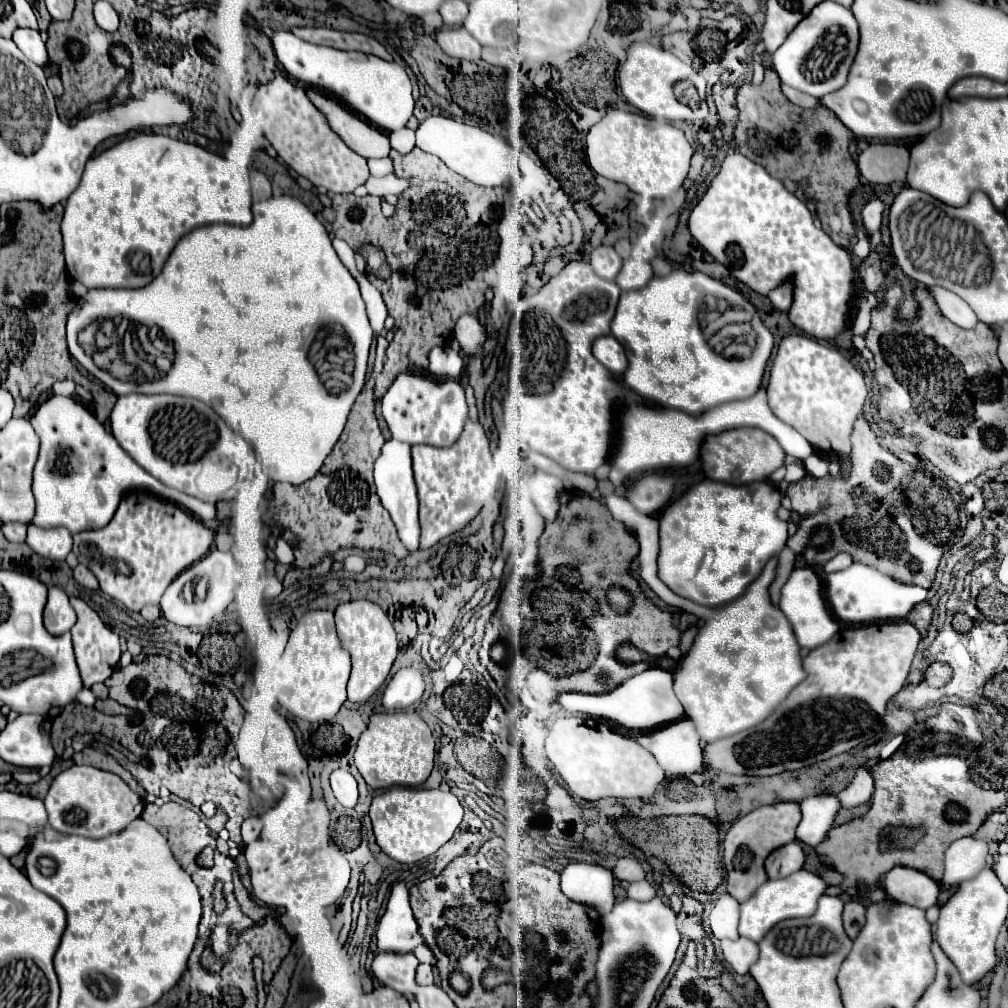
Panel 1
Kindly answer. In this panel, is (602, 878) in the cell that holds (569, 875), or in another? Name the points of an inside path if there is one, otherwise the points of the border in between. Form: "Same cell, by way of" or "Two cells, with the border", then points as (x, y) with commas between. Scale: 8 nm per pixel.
Same cell, by way of (586, 880)

